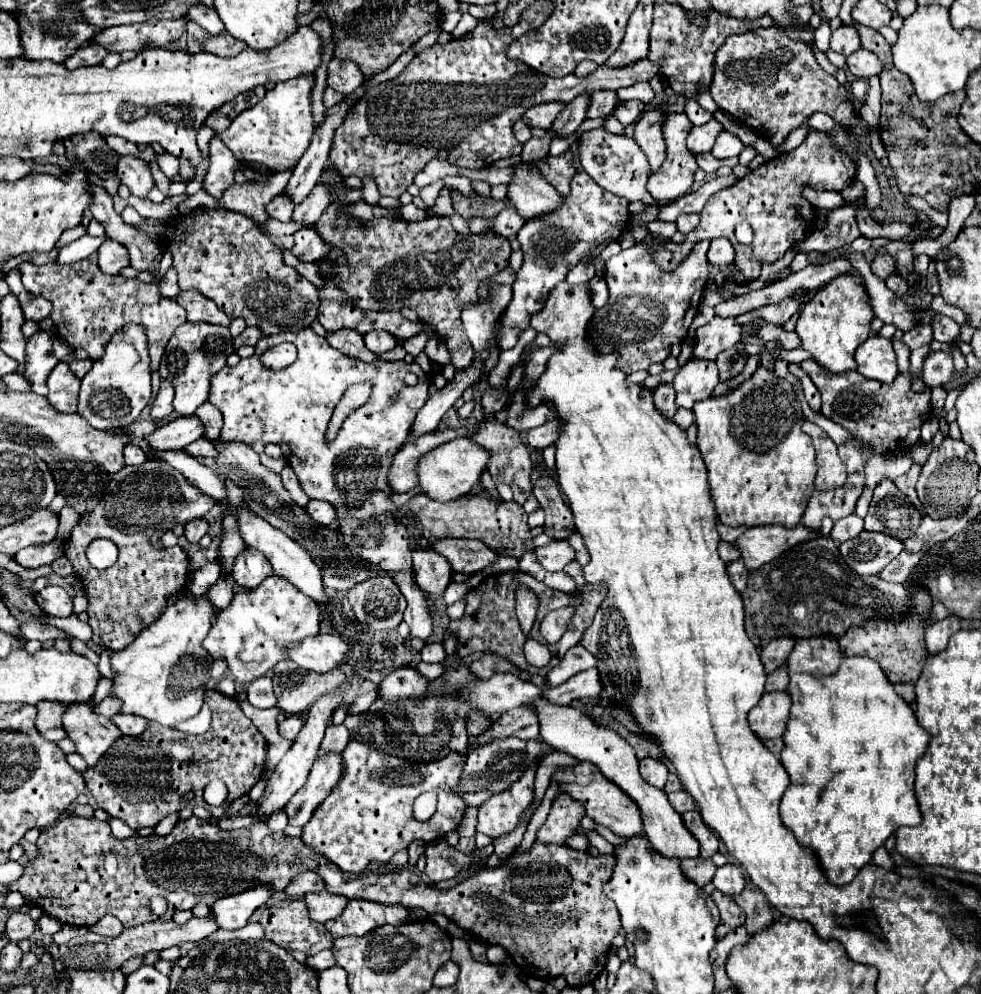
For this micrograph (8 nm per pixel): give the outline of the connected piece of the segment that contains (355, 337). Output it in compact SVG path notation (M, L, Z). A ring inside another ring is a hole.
M337 331L337 333L327 333L327 341L331 343L331 347L339 349L341 353L349 355L349 357L355 357L355 359L361 359L365 363L373 363L377 357L375 353L371 353L365 343L363 343L363 337L361 333L357 331Z

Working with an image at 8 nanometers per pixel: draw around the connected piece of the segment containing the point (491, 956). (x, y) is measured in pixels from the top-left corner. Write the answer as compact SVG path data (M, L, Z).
M489 945L489 949L487 949L487 961L489 963L503 963L505 959L507 959L507 953L505 953L503 947Z

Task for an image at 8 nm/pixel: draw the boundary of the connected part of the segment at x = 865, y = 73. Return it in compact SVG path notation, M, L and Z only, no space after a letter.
M867 49L855 51L851 55L851 61L847 61L847 67L849 67L851 75L855 75L859 79L869 79L883 71L883 63L879 61L879 57Z

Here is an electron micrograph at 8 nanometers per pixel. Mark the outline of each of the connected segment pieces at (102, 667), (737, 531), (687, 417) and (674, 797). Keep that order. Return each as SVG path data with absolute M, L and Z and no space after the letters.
M103 649L103 653L101 653L101 659L99 659L99 671L101 671L101 675L103 677L113 677L115 673L111 671L111 655L113 655L113 651L111 649Z
M717 523L717 527L719 527L719 535L721 535L721 539L723 541L729 541L729 543L733 543L747 527L727 527L727 525L723 525L723 523Z
M677 409L673 421L675 421L681 429L687 429L687 427L693 425L693 411L689 411L689 409Z
M677 791L677 793L669 793L669 803L673 805L673 809L681 815L685 811L693 811L695 809L695 801L685 793L685 791Z

